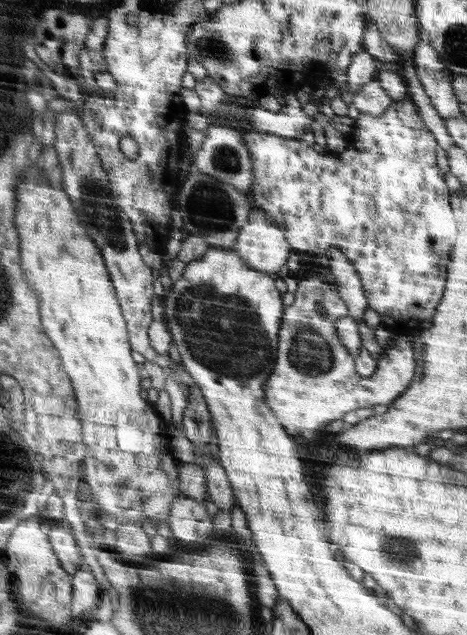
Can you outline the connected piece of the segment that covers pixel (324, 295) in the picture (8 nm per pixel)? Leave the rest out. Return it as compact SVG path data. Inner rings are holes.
M308 277L298 282L294 302L286 311L286 327L282 327L282 359L278 359L278 371L270 377L270 387L266 387L266 399L270 399L270 407L274 407L274 415L282 419L282 427L290 431L290 435L306 435L306 431L326 431L328 423L338 423L338 419L346 419L346 415L354 415L354 409L372 408L374 405L387 405L394 402L396 395L404 393L410 385L412 375L416 371L414 351L408 343L406 334L397 332L393 339L393 347L386 349L376 363L376 372L371 377L358 375L355 359L342 343L335 323L341 317L347 317L346 305L338 297L328 283L320 277Z

